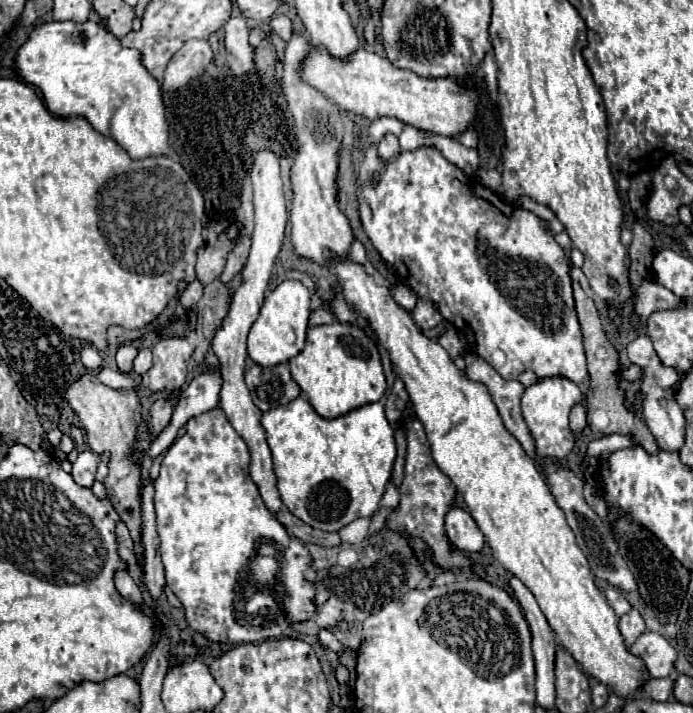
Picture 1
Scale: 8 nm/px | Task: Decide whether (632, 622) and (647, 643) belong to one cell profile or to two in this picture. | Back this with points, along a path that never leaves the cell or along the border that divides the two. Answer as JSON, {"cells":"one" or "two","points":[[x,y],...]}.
{"cells":"two","points":[[629,647],[632,646],[632,644],[634,644],[634,642],[636,642],[636,640],[648,629]]}

